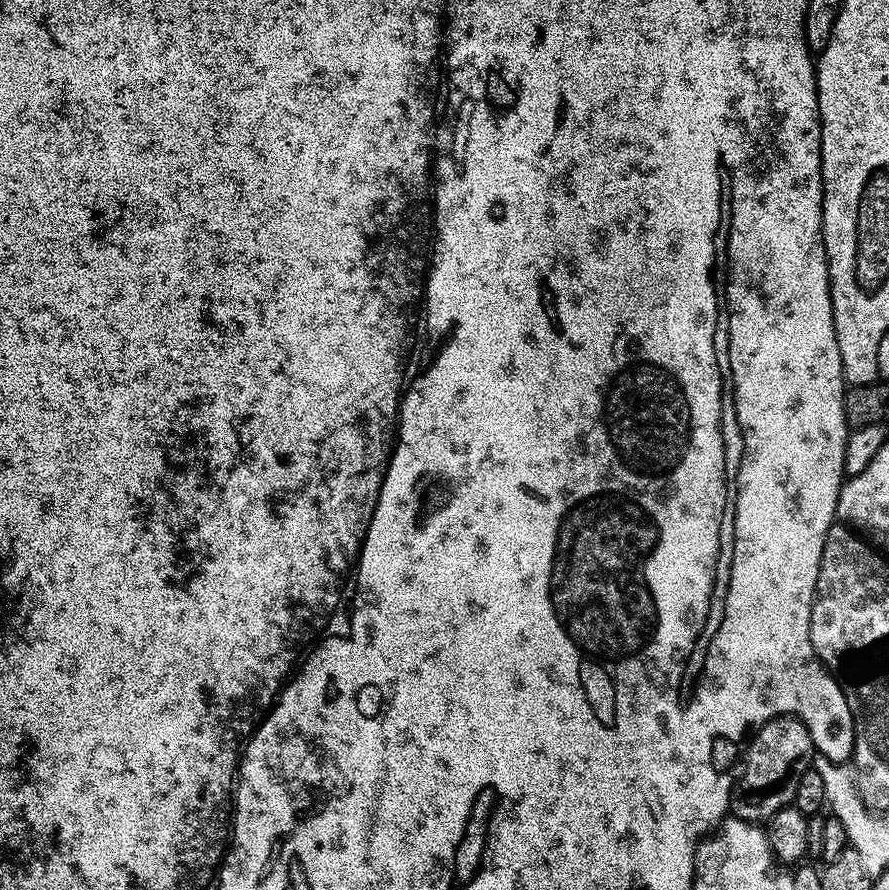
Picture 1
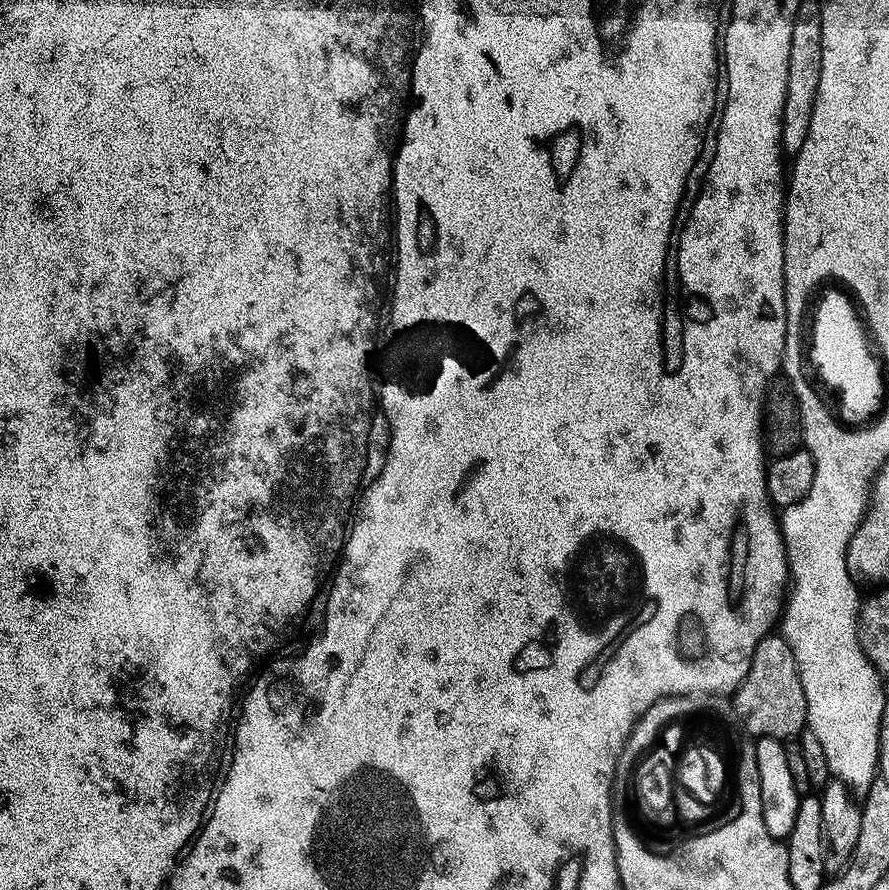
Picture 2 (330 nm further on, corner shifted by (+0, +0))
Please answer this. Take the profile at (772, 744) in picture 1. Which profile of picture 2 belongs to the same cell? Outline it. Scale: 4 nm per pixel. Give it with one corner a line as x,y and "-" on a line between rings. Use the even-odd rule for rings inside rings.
769,634
760,640
754,650
750,670
734,693
734,707
740,713
740,719
743,720
745,728
753,737
773,736
784,742
789,738
799,737
800,733
805,731
808,723
806,690
802,686
802,678
798,670
798,662
794,658
794,650
790,650
790,642
785,640
783,635

